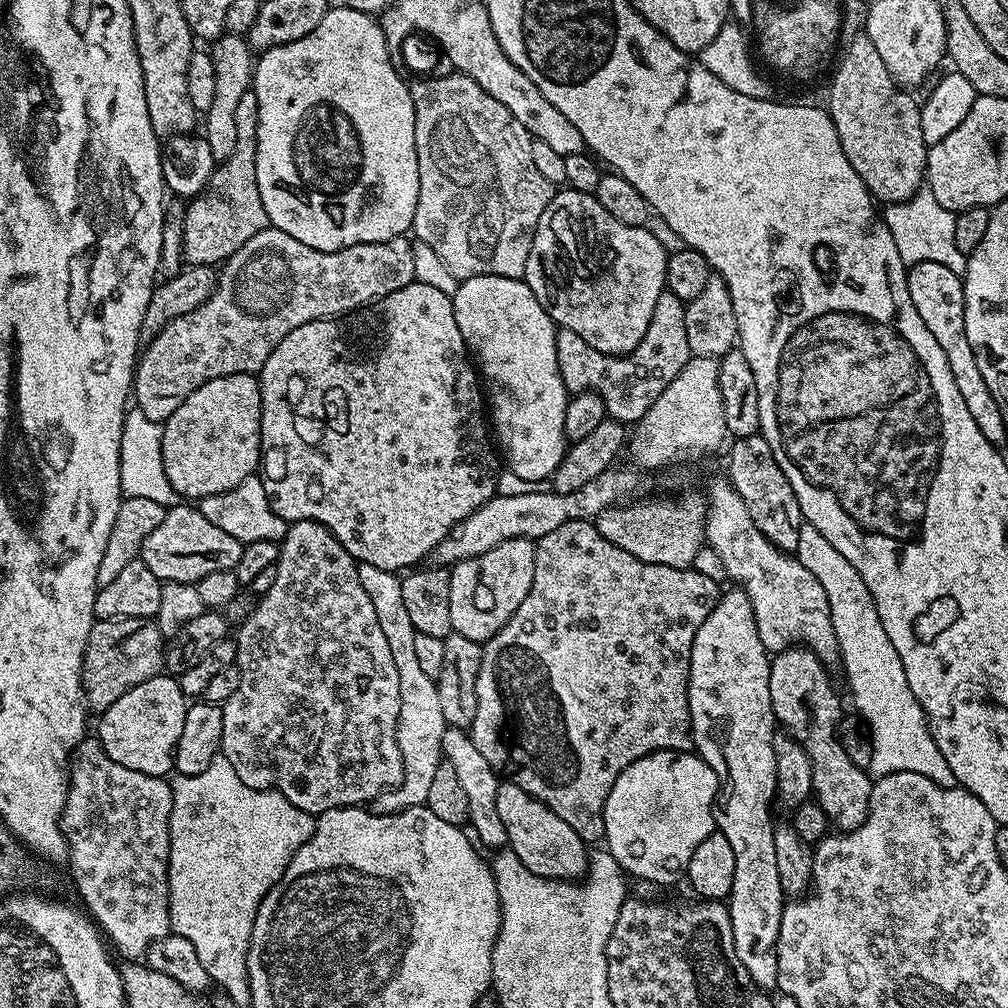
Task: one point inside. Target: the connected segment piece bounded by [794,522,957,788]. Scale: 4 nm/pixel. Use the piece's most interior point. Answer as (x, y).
(901, 742)

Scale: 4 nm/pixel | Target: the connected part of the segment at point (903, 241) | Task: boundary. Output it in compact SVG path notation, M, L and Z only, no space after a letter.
M921 187L908 200L887 205L883 209L882 218L890 234L894 234L894 246L898 246L898 254L905 266L918 262L939 262L941 266L946 266L949 270L954 270L954 274L963 277L968 268L968 257L954 243L956 213L941 206L928 187Z

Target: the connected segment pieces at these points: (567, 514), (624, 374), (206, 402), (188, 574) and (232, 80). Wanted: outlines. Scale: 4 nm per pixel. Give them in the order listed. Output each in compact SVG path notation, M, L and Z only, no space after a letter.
M620 466L610 467L602 474L598 474L594 482L586 482L586 486L574 490L574 494L535 490L532 493L519 494L514 497L495 495L477 512L470 514L450 529L448 537L438 542L438 546L433 550L430 557L431 563L436 566L451 566L457 564L459 560L486 554L486 550L494 550L494 546L514 538L535 542L541 536L550 534L550 530L558 530L562 522L592 520L602 510L627 501L633 495L631 492L636 488L635 474L637 473L632 472L623 472Z
M667 290L658 294L658 303L654 306L654 314L650 318L650 326L646 330L642 342L638 342L638 346L624 356L602 354L602 350L594 350L594 346L590 346L590 342L586 342L578 334L574 334L574 330L565 328L557 331L556 345L558 346L558 370L562 374L562 382L567 386L569 393L598 393L604 403L605 413L611 419L619 420L625 426L635 425L636 421L641 420L646 414L646 410L650 410L650 406L654 406L658 394L662 394L662 390L666 390L666 386L670 386L670 382L674 382L678 370L682 370L682 366L686 366L688 357L692 355L690 342L686 342L685 301Z
M230 374L226 378L214 378L174 414L170 414L168 420L163 421L162 427L162 466L166 466L166 478L170 478L170 486L174 486L177 497L188 502L199 502L210 494L222 494L222 490L234 490L238 482L253 475L260 467L260 419L262 418L262 406L260 405L260 382L252 374Z
M177 502L165 511L162 522L150 530L150 538L146 538L140 547L139 559L150 566L150 571L161 582L197 585L214 571L235 569L238 558L242 558L243 549L244 545L238 538L230 538L226 530L214 526L214 522L209 522L199 507L188 502Z
M225 32L217 40L211 41L210 55L214 62L214 103L208 112L203 113L202 135L210 146L210 154L214 154L214 158L219 162L228 157L230 150L234 150L234 113L239 100L242 99L242 94L250 91L252 86L254 50L248 45L245 37Z

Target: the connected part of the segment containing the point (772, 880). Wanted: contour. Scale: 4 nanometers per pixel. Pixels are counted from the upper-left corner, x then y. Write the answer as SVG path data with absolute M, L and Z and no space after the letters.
M732 586L721 595L720 600L714 606L714 610L710 610L710 614L706 618L706 622L702 622L702 626L698 626L698 634L694 634L694 642L692 643L692 653L690 654L690 678L688 679L688 705L690 706L690 722L692 723L692 748L696 755L703 758L706 763L714 770L714 774L718 778L720 788L716 791L716 803L712 809L714 818L716 819L716 831L726 834L726 838L730 842L731 848L734 850L734 886L730 890L728 899L726 901L726 907L730 914L730 926L734 930L734 950L738 950L738 959L742 962L742 966L746 966L746 970L750 973L750 978L757 984L758 987L765 990L775 989L778 985L778 958L776 957L776 943L778 942L778 934L780 933L780 927L782 926L782 910L786 903L786 894L782 890L782 882L778 878L778 854L774 850L774 834L776 833L777 825L772 824L772 804L774 808L774 801L776 800L776 755L774 754L774 742L772 737L777 731L778 725L776 723L776 715L772 709L772 703L770 702L770 666L772 661L770 659L770 653L766 650L766 646L762 646L762 638L758 638L758 622L754 622L754 606L750 606L750 598L745 594L743 588L739 586Z

